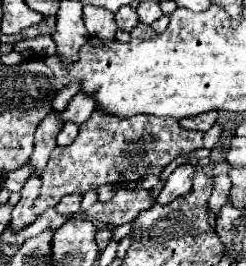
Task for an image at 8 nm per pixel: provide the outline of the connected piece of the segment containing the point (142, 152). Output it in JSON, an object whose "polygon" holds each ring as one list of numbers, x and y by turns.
{"polygon":[[95,110,71,146,57,146,51,152,45,170,39,174,41,190,33,202,33,212,43,214,47,208,57,206,63,196,77,190,87,192,91,186,97,188,103,184,123,186,143,176,159,176,175,158,199,148,203,148,203,132,183,130,177,118,157,118,149,114,117,118]]}

